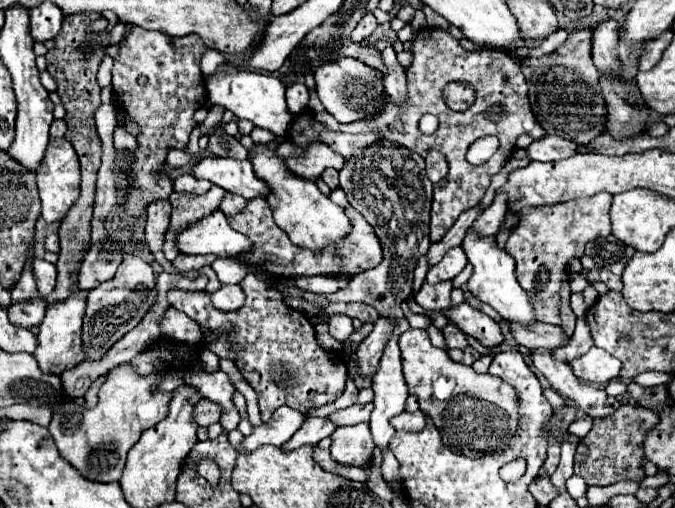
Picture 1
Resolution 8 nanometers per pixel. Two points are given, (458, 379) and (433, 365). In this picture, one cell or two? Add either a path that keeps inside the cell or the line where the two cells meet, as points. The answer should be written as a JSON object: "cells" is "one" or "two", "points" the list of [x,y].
{"cells":"one","points":[[459,378],[445,365]]}

